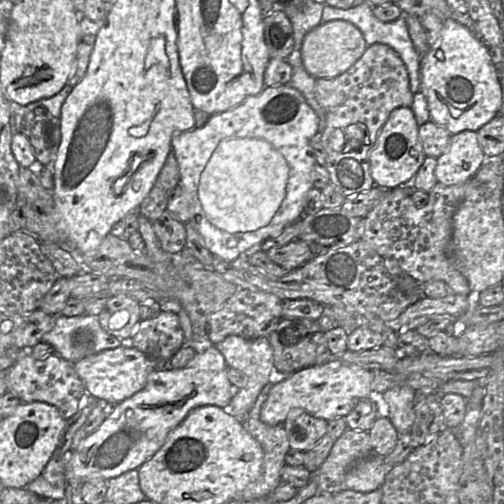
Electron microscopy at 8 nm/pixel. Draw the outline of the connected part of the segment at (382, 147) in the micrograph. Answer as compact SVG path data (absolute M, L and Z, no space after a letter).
M410 107L394 109L382 127L369 155L370 173L375 185L382 189L405 186L416 175L425 158L419 137L419 126L412 109Z

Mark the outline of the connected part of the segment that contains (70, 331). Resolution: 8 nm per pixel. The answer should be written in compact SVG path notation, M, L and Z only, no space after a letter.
M98 315L55 316L53 328L42 336L42 341L51 344L55 354L65 360L76 363L90 355L121 345L121 339L106 332L100 325Z

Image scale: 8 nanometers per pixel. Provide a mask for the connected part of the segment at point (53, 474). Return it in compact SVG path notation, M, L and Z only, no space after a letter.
M51 458L40 476L24 489L43 499L62 500L66 497L65 464Z

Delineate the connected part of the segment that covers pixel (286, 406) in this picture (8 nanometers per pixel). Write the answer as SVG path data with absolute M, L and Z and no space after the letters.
M341 362L302 368L288 376L276 378L276 383L262 405L260 419L268 425L283 425L292 408L302 408L314 417L326 421L345 417L360 399L370 396L372 376L371 370Z

